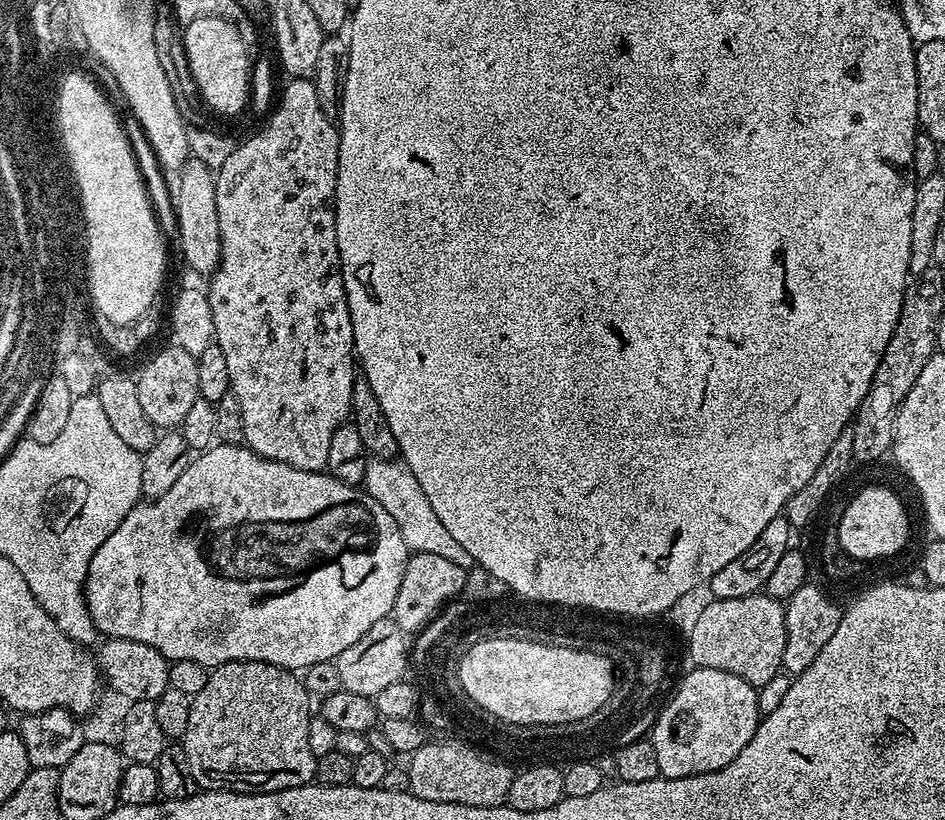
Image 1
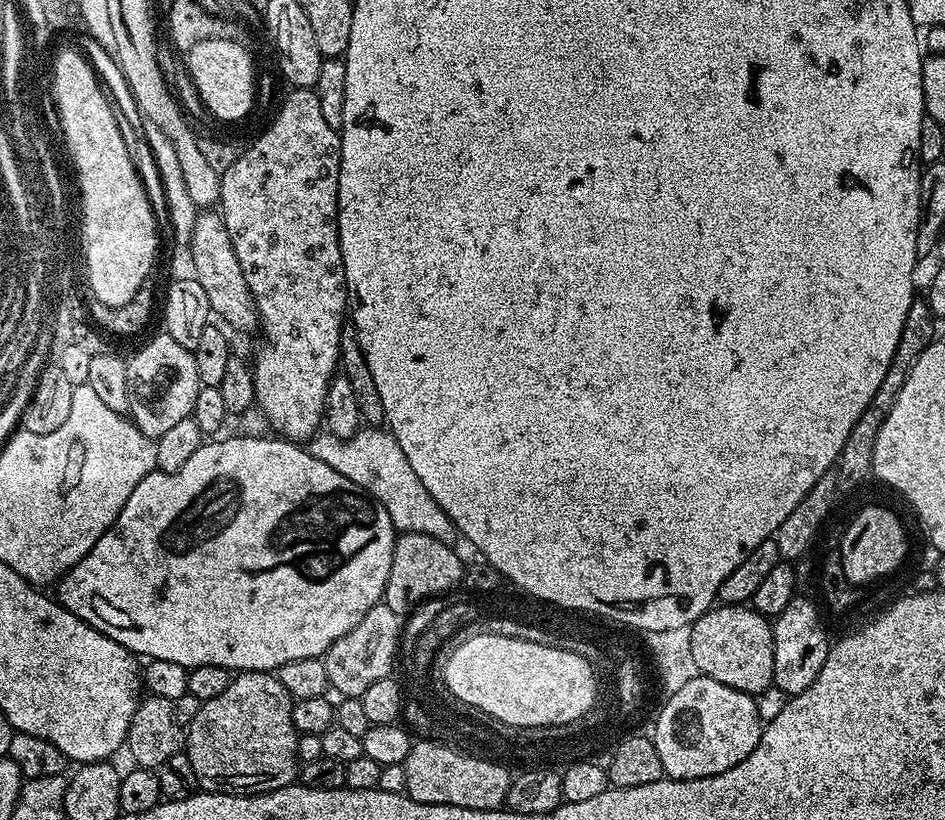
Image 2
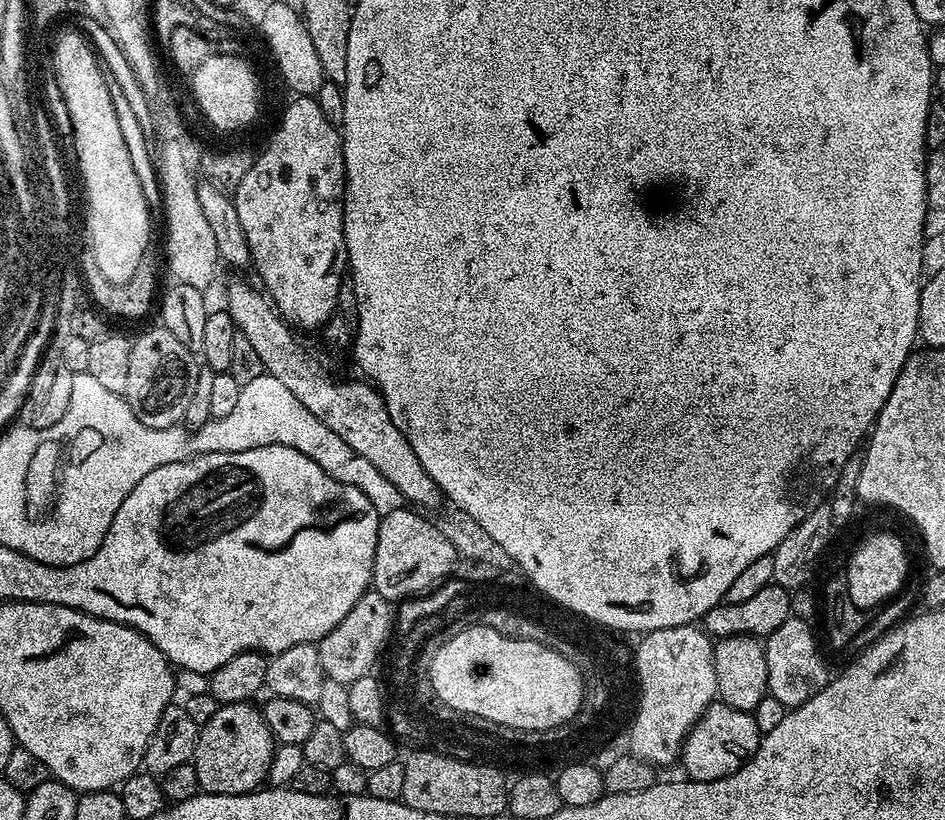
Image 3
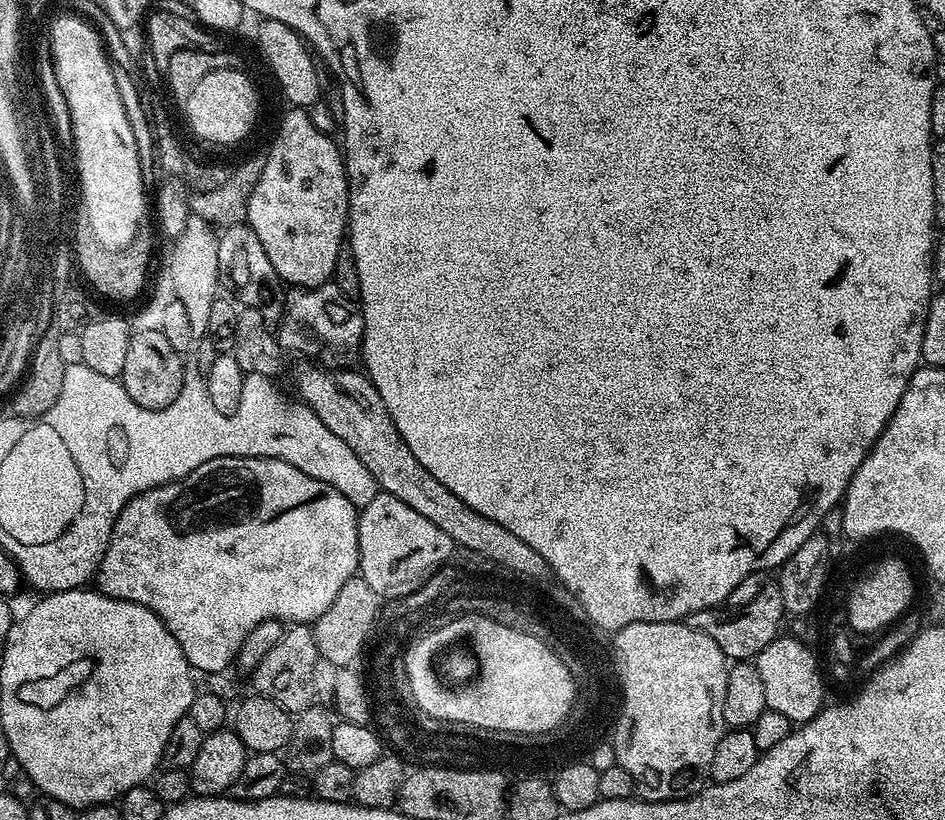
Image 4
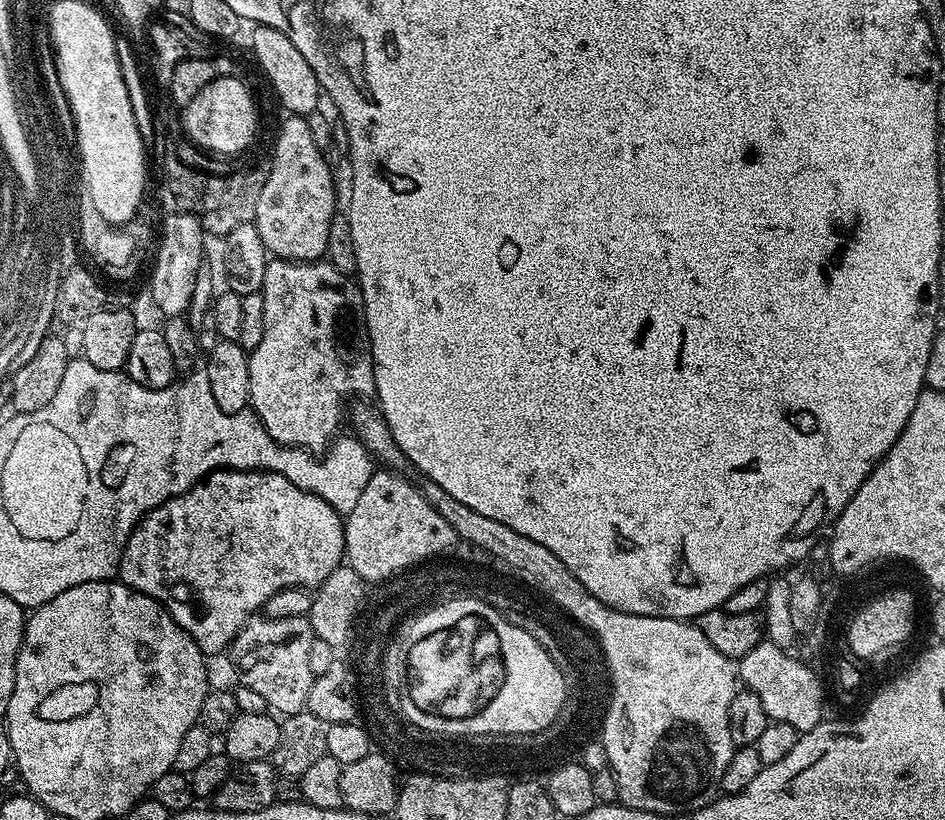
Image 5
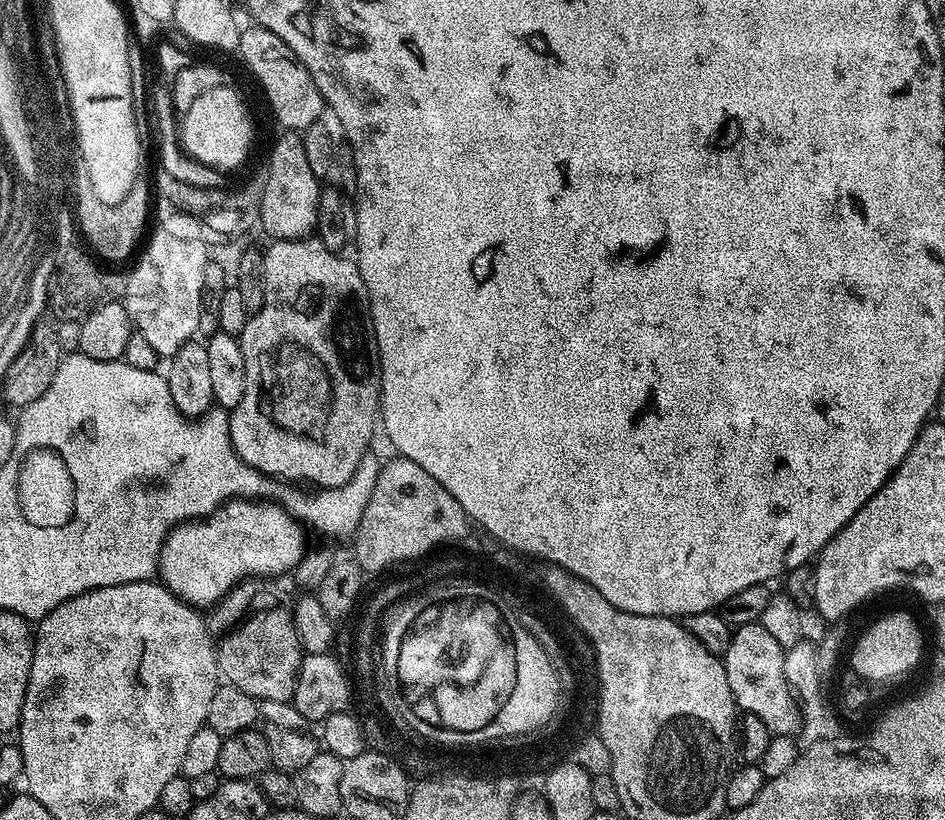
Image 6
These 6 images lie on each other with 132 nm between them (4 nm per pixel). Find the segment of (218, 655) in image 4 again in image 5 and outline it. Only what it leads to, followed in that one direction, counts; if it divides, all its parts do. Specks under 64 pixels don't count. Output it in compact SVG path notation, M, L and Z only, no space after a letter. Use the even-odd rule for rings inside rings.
M217 470L209 472L189 492L162 502L162 506L150 510L140 519L140 523L136 525L136 529L132 531L124 547L124 553L120 559L118 580L128 588L138 590L157 600L168 611L170 618L174 618L174 622L178 622L178 626L182 626L182 630L186 630L186 634L190 634L190 638L194 638L194 642L198 642L198 646L205 654L212 654L212 652L222 651L223 648L225 651L232 641L240 635L245 624L249 623L263 609L264 603L278 590L283 588L315 590L335 568L341 567L344 559L344 521L341 513L335 512L330 506L330 502L309 492L303 492L298 486L294 486L294 482L290 482L290 478L277 472Z

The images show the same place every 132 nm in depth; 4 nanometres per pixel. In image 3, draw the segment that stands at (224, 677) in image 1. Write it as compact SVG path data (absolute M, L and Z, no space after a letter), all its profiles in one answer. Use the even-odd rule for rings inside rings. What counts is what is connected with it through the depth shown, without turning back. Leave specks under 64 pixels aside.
M255 703L221 704L210 722L199 725L194 763L200 791L213 796L237 796L257 791L267 781L276 741Z

